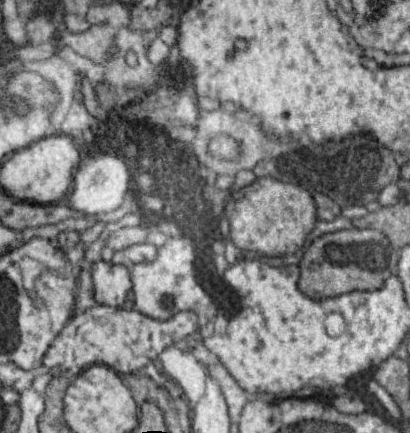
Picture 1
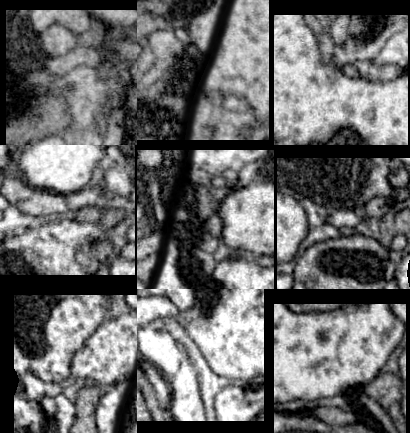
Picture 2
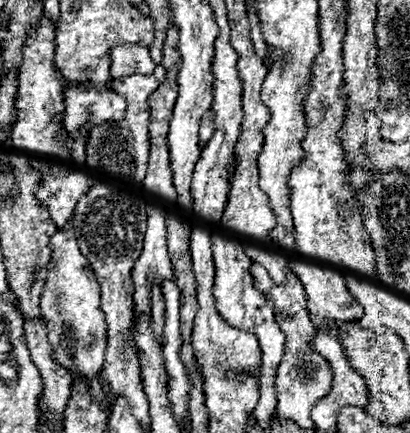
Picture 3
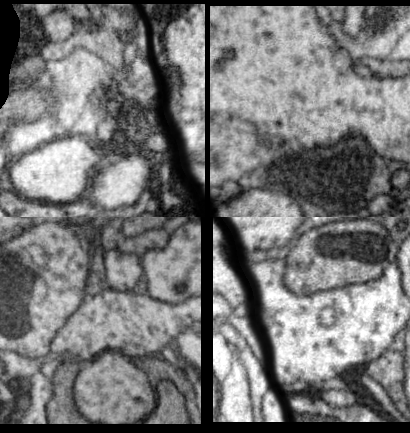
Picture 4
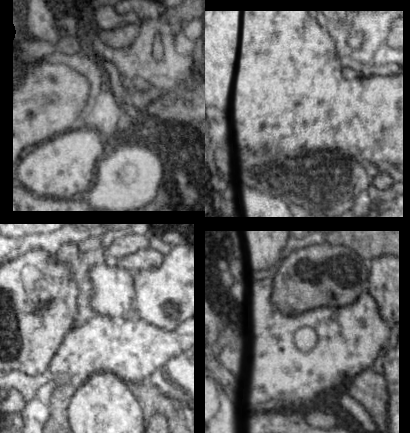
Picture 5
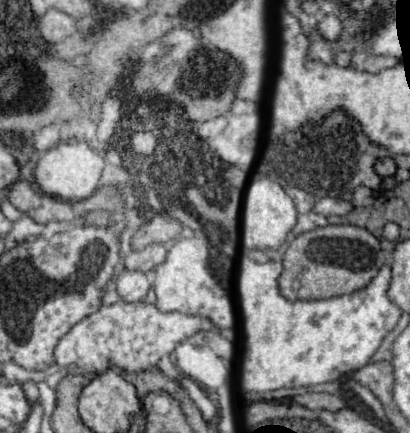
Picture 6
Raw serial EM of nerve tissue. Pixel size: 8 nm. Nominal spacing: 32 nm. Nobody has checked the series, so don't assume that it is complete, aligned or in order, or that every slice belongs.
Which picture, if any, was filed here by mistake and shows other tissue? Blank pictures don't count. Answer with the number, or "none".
3

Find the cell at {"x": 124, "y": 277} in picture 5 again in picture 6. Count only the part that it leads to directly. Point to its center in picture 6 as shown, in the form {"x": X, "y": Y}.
{"x": 134, "y": 287}

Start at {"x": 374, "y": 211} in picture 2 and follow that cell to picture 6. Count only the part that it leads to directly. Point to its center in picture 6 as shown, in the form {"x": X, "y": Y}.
{"x": 362, "y": 197}

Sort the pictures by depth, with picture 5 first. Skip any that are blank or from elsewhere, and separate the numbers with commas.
5, 1, 4, 2, 6

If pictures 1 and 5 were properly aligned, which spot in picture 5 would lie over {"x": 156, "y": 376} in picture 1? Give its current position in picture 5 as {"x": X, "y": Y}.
{"x": 163, "y": 383}

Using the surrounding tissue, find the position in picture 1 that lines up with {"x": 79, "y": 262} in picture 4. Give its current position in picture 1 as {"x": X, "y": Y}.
{"x": 69, "y": 276}

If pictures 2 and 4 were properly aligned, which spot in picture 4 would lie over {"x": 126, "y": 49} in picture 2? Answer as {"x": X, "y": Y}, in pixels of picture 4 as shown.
{"x": 119, "y": 33}

